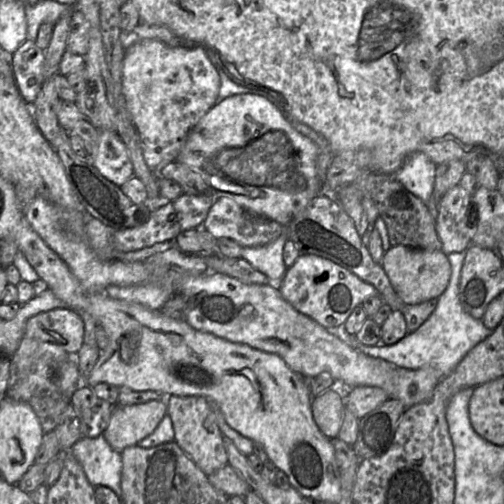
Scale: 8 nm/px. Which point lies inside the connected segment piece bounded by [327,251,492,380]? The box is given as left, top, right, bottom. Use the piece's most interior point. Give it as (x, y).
(441, 342)

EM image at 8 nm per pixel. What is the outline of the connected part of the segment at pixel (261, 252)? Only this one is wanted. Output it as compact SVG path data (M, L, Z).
M288 227L271 243L259 247L245 247L242 249L242 259L268 277L271 284L279 283L287 267L283 261L283 248L288 240Z

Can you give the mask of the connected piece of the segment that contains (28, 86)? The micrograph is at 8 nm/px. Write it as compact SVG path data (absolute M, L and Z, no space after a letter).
M25 40L10 55L14 80L22 99L30 106L35 102L44 82L45 51L35 41Z

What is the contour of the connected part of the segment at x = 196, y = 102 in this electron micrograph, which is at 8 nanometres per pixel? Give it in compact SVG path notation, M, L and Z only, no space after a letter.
M143 40L125 50L122 90L140 137L144 160L154 173L159 173L166 164L176 161L191 129L218 100L220 76L217 65L206 56L205 48L202 45L172 47L157 40Z

